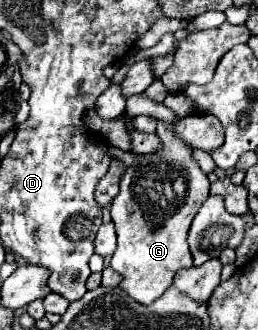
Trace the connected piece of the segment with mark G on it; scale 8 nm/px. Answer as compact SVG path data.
M159 121L157 135L163 141L161 151L141 155L137 163L125 171L121 179L121 191L111 203L111 217L117 231L117 249L111 257L111 267L123 277L119 287L141 305L151 305L155 299L159 299L171 287L173 275L179 269L187 269L193 265L193 257L187 245L187 231L195 213L209 197L209 185L211 185L207 175L191 159L191 147L173 135L169 123Z

